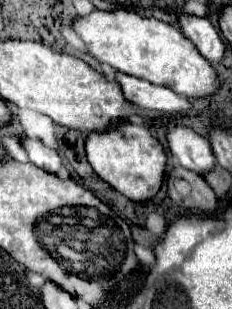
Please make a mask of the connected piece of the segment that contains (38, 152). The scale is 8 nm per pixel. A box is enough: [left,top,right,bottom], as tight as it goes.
[21,138,63,174]

